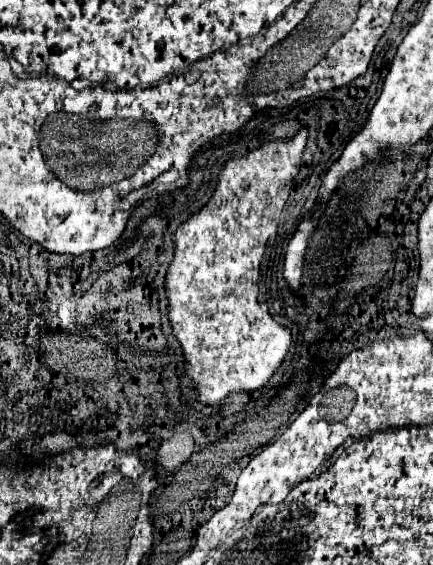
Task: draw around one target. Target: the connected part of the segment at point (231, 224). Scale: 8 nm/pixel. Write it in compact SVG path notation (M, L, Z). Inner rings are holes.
M302 127L292 137L262 143L240 159L228 159L218 175L210 201L180 223L172 235L174 257L164 277L168 319L182 347L186 361L184 373L196 383L194 391L204 405L220 405L232 391L254 391L264 387L288 355L292 341L290 329L278 325L268 313L268 307L258 301L258 275L260 261L268 251L268 243L276 233L280 213L292 191L294 177L300 171L306 141L308 127Z

